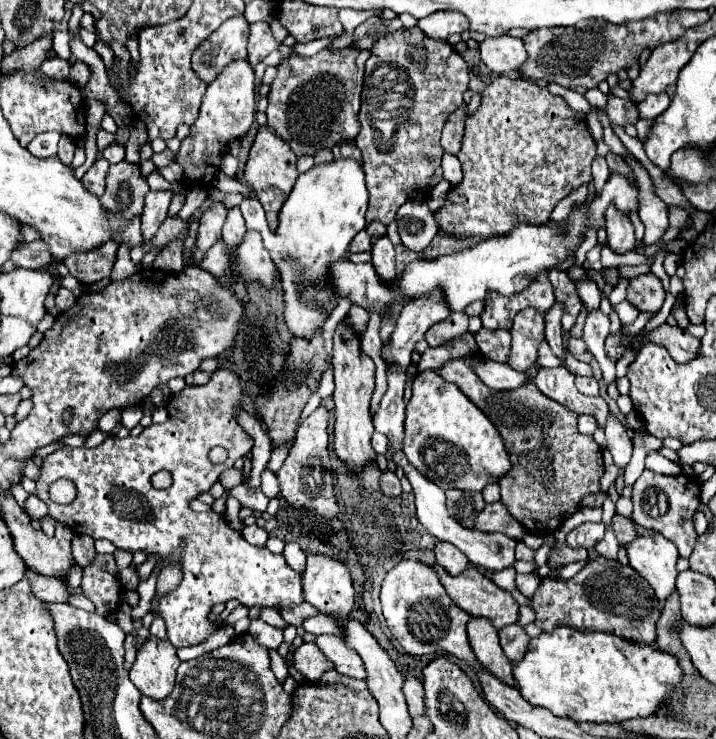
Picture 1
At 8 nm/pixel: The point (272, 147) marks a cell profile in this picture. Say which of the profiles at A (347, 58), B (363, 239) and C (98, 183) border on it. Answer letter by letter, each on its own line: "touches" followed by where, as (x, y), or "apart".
A: touches (283, 141)
B: apart
C: apart

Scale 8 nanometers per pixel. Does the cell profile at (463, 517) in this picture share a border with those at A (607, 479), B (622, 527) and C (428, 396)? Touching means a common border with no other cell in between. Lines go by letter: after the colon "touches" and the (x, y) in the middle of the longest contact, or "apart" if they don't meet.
A: apart
B: apart
C: touches (463, 490)

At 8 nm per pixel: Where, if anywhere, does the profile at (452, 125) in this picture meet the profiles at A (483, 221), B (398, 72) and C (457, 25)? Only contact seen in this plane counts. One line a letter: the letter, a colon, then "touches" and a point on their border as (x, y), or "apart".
A: touches (462, 136)
B: touches (443, 127)
C: apart

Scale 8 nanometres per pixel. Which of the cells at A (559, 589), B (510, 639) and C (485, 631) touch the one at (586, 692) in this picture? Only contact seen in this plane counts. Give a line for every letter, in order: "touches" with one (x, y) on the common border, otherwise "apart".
A: touches (601, 632)
B: touches (524, 652)
C: touches (513, 675)

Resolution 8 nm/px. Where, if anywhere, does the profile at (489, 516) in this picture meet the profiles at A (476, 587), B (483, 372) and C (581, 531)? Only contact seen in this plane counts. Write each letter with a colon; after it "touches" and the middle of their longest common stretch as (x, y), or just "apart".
A: apart
B: apart
C: apart

